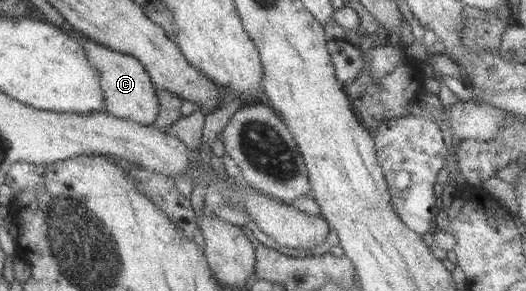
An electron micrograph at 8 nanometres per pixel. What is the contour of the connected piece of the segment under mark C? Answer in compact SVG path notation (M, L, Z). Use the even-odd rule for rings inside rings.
M78 30L71 31L73 38L83 47L91 65L94 65L102 91L104 92L104 111L122 119L130 119L146 126L152 125L159 112L158 89L153 86L150 75L133 55L123 54L99 44Z

